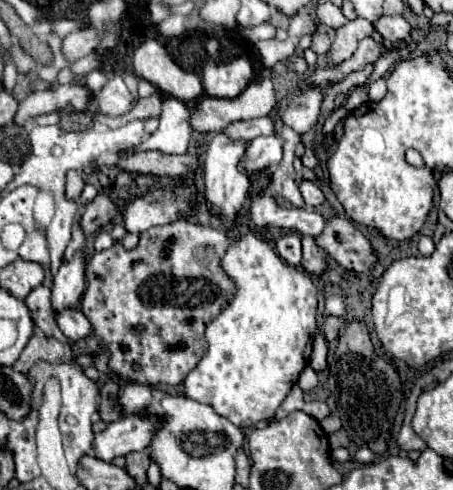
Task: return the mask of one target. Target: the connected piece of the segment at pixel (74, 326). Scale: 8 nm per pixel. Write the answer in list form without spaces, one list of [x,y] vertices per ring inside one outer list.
[[[63,310],[59,316],[57,316],[57,324],[61,328],[61,332],[73,340],[73,342],[81,342],[81,340],[87,340],[89,334],[93,334],[91,330],[91,322],[89,318],[79,310]]]

